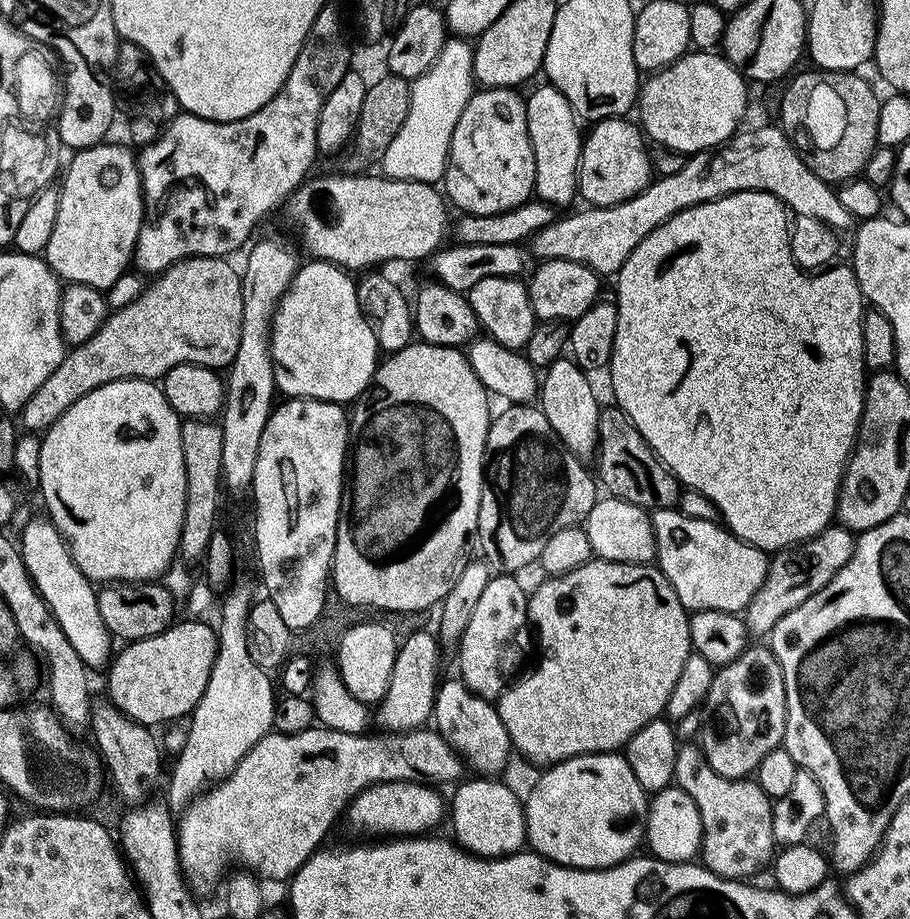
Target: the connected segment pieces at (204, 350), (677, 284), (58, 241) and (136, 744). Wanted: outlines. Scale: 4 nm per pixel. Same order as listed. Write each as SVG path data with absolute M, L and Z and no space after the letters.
M191 256L189 260L179 260L169 266L165 272L159 273L156 280L147 285L129 305L115 309L105 320L104 325L86 342L75 345L58 366L30 394L24 407L18 413L18 420L25 424L32 434L43 434L58 422L58 418L78 398L90 394L90 390L98 390L98 386L106 386L115 380L151 380L159 381L168 371L179 364L197 364L213 370L227 369L234 362L234 354L238 354L238 342L242 334L242 286L241 273L228 265L227 259L219 256Z
M735 192L717 200L708 200L698 206L690 206L686 210L674 214L674 218L662 222L662 226L658 226L650 234L646 234L646 238L642 238L642 242L638 242L638 246L634 246L634 250L628 255L619 272L616 273L614 283L616 283L614 303L617 308L617 332L614 334L612 360L610 363L612 392L616 395L614 404L615 407L625 412L629 422L637 428L653 454L657 456L669 472L676 476L676 479L685 489L702 494L716 507L719 519L723 521L733 536L737 536L738 539L745 540L747 544L752 544L756 548L762 549L763 552L775 554L781 548L789 548L792 544L800 544L803 540L814 538L819 532L829 527L833 523L836 514L836 499L840 497L840 480L844 476L844 469L848 467L852 450L856 447L860 420L864 416L866 369L864 366L864 355L862 354L862 322L864 321L866 311L866 301L862 290L858 286L856 273L852 271L851 267L828 266L823 270L816 270L809 274L792 257L790 213L785 208L784 203L768 192Z
M101 142L94 145L92 148L83 148L77 151L72 157L73 160L69 162L68 169L63 169L62 179L58 184L58 191L60 194L60 201L58 202L58 214L54 218L54 230L50 234L50 242L46 249L46 259L49 268L56 273L61 281L71 282L73 284L85 284L97 290L107 290L112 284L119 280L120 276L129 271L132 264L132 251L136 248L138 242L138 234L140 227L144 221L144 191L140 185L140 167L136 165L136 156L131 147L123 148L120 144L108 144L109 142Z
M95 701L91 705L89 731L96 742L109 779L128 804L145 801L160 776L160 750L147 725L132 720L124 712L118 711L109 701Z

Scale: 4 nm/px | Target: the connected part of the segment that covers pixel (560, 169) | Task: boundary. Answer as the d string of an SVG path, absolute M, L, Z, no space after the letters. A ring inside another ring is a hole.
M541 82L532 93L527 93L526 122L536 163L535 195L553 206L568 204L572 199L575 201L578 196L576 175L584 145L576 111L554 85Z

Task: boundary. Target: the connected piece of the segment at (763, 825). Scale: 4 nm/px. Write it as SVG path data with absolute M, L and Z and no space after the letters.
M684 742L679 745L672 760L672 776L675 787L686 790L698 806L698 818L702 818L702 842L699 859L703 867L716 876L741 882L752 878L755 872L769 867L778 845L774 838L772 810L774 801L762 790L755 779L731 780L714 770L704 756L699 743Z

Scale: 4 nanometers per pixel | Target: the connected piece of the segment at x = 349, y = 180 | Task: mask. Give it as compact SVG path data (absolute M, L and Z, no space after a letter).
M383 174L339 175L305 179L286 201L288 216L300 227L300 240L309 257L339 264L345 270L368 270L371 264L384 264L387 260L420 260L423 256L424 260L445 243L444 235L450 232L449 205L439 187L413 180L391 180Z

